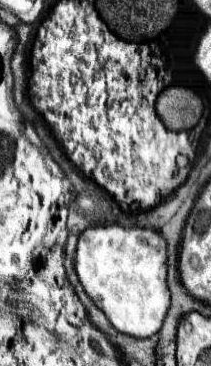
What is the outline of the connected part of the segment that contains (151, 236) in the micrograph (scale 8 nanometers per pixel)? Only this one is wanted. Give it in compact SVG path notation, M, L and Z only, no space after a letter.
M121 224L87 228L77 244L75 270L89 298L119 332L151 338L161 330L171 300L167 288L167 242L157 230L125 228Z

